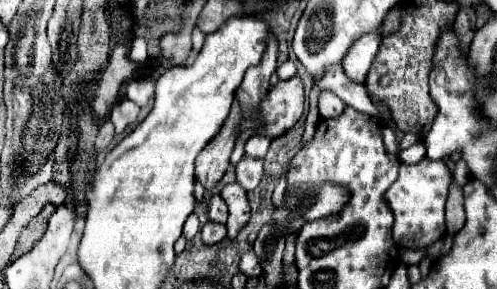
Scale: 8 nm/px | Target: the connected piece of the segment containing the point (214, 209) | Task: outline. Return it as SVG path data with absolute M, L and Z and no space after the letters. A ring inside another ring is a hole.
M214 195L212 199L208 199L208 215L210 215L210 221L216 221L216 223L226 223L228 219L228 207L224 203L224 199L220 195Z

